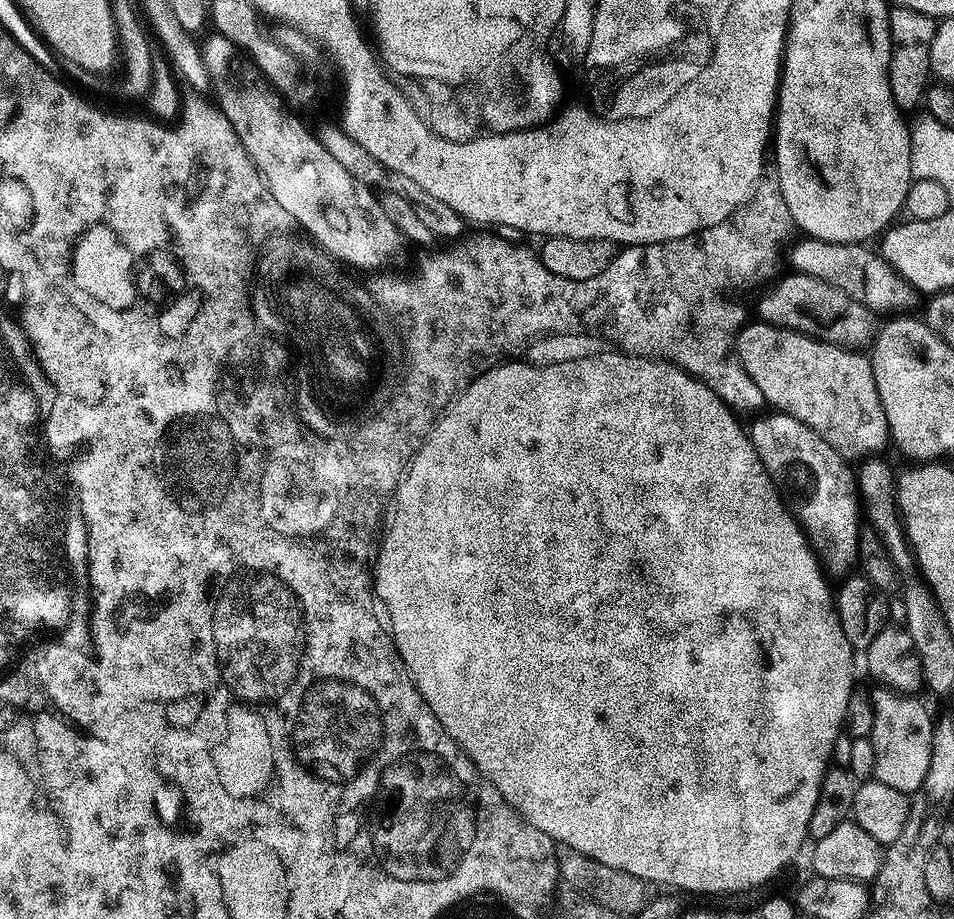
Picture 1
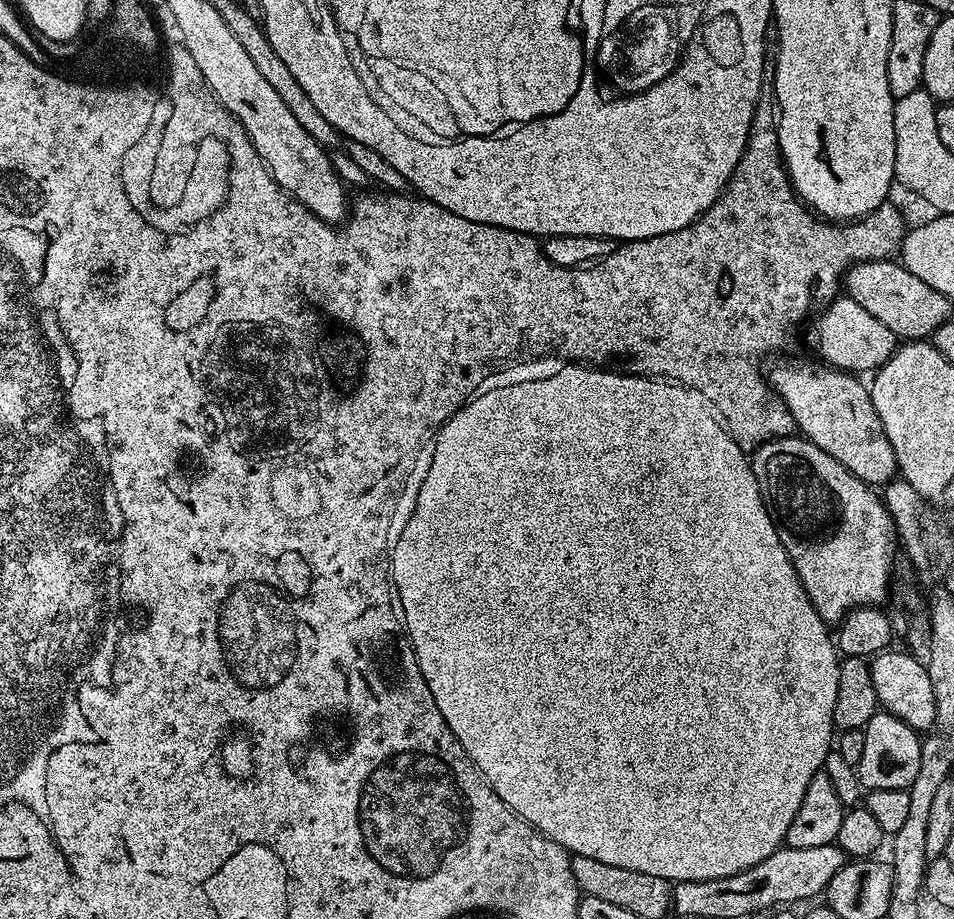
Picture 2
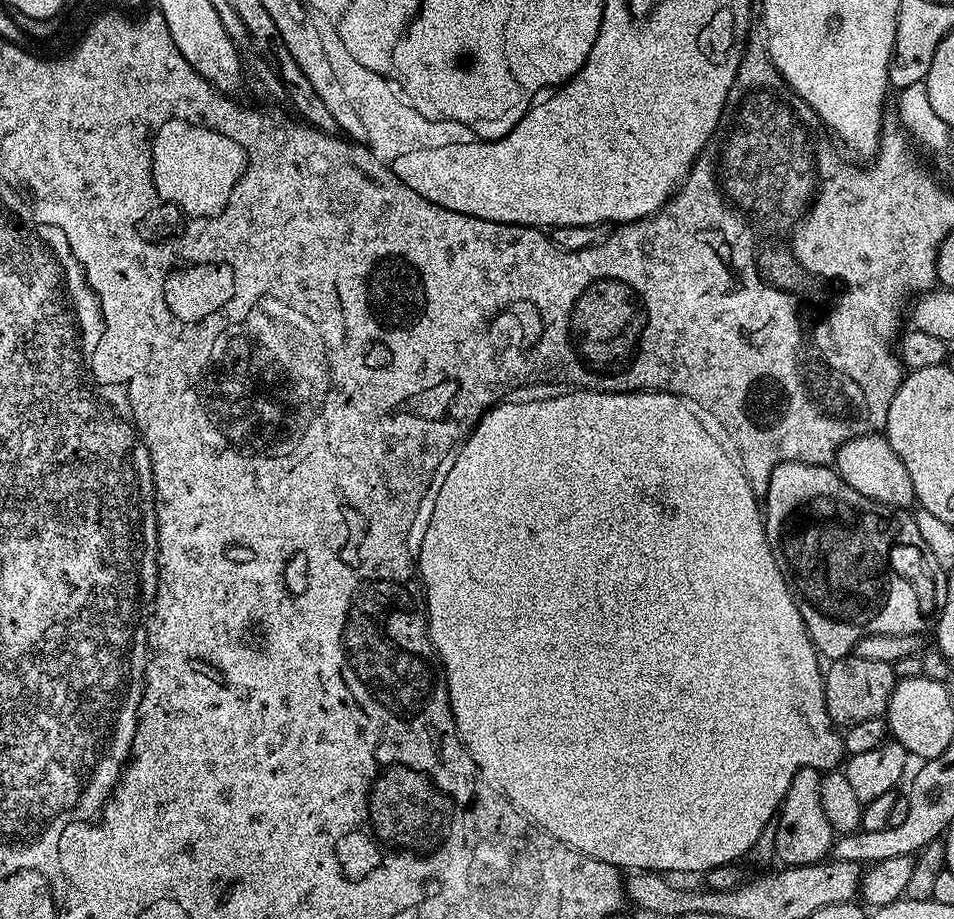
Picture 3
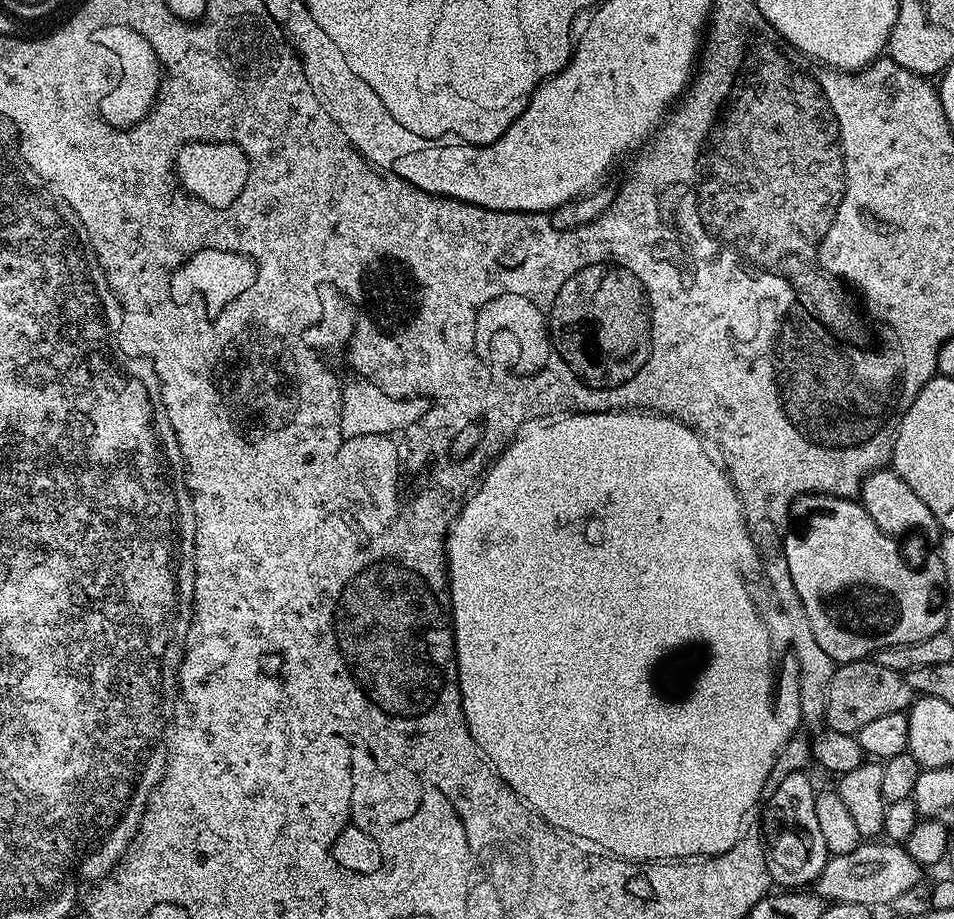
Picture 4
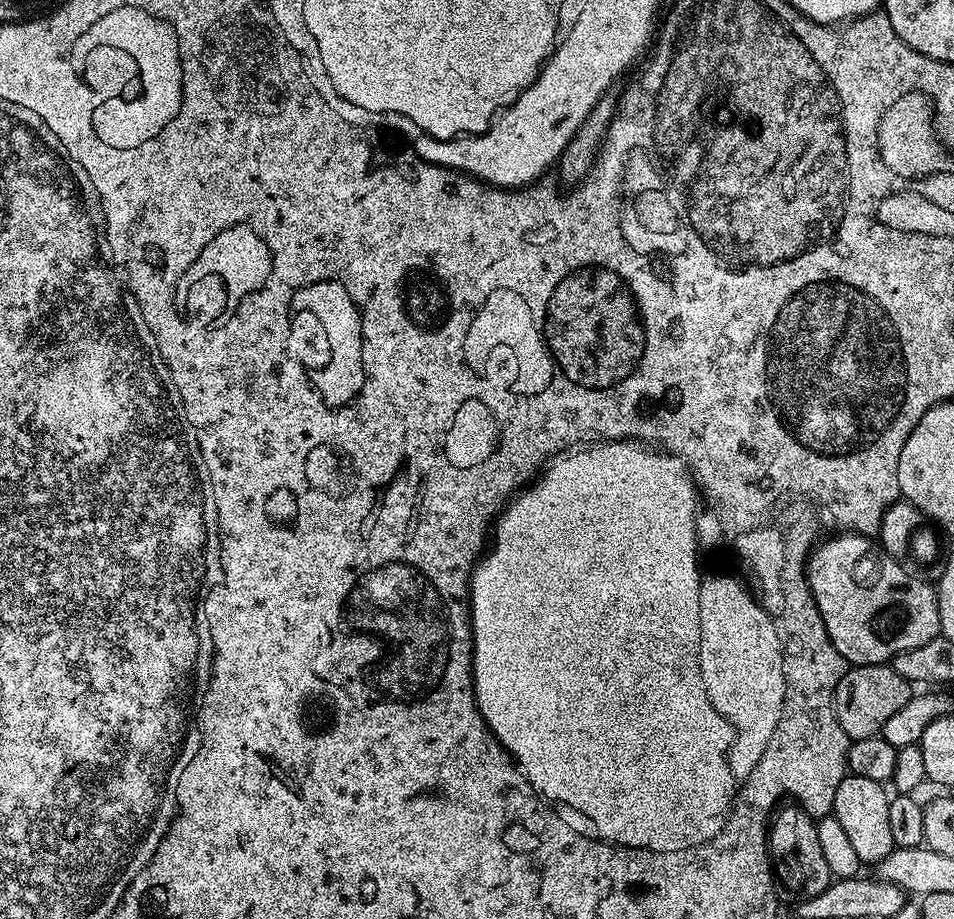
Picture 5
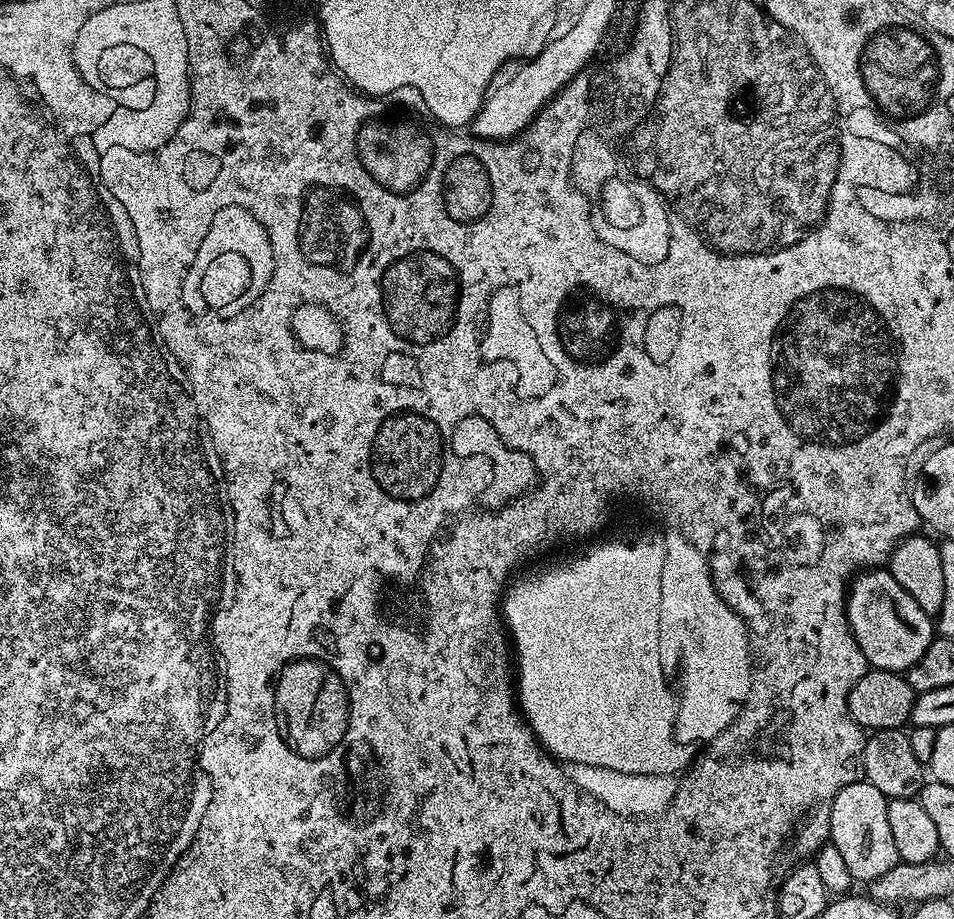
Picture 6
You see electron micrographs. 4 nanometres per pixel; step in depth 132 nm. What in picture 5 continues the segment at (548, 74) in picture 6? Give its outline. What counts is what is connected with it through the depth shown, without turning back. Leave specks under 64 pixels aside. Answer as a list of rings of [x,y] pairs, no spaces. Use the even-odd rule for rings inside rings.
[[[555,51],[548,60],[548,72],[544,72],[544,76],[540,76],[540,84],[536,84],[536,88],[532,88],[532,92],[528,92],[528,96],[524,96],[524,100],[520,100],[520,104],[516,104],[516,108],[512,108],[512,112],[508,112],[508,116],[504,116],[504,120],[500,120],[500,124],[496,124],[496,128],[488,129],[488,136],[482,136],[480,140],[460,140],[460,144],[436,144],[436,138],[430,140],[420,140],[420,144],[414,149],[415,155],[421,160],[437,164],[443,168],[453,168],[455,172],[464,172],[467,176],[473,176],[476,180],[483,180],[485,184],[492,184],[496,188],[507,188],[515,190],[518,188],[527,188],[530,184],[535,184],[541,179],[540,176],[548,167],[555,165],[559,161],[561,153],[567,151],[569,141],[571,141],[581,131],[580,126],[587,122],[588,115],[596,108],[596,103],[604,96],[604,91],[619,78],[626,68],[632,68],[637,63],[632,56],[560,56]]]

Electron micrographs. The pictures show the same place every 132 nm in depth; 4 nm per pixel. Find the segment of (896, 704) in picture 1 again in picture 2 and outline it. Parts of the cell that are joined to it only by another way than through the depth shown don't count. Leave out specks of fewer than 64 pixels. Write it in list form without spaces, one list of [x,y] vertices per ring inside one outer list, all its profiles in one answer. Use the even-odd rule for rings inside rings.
[[[878,710],[862,729],[866,743],[862,746],[862,758],[855,765],[857,778],[864,790],[902,790],[912,787],[918,778],[918,766],[922,762],[921,733],[916,732],[889,712]]]

